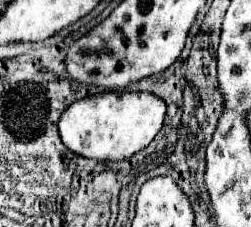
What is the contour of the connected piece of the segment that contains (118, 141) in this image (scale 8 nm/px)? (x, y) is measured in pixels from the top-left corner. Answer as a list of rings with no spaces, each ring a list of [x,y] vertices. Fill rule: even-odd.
[[[101,93],[75,101],[59,119],[59,135],[67,149],[95,161],[121,161],[145,149],[161,131],[167,105],[153,93]]]

